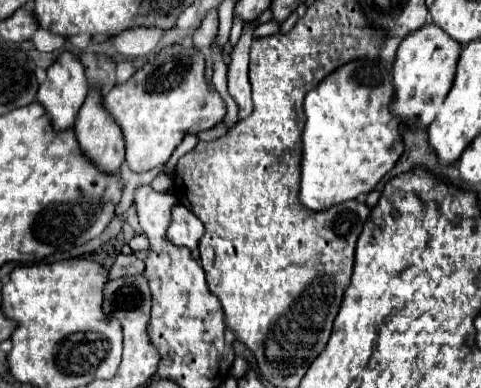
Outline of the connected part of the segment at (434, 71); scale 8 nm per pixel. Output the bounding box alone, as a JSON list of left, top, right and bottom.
[390,24,460,130]

